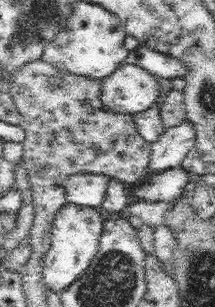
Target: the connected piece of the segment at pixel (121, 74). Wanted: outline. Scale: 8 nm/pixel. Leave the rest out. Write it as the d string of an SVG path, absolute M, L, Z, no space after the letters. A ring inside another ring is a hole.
M125 62L99 83L99 99L103 106L121 114L132 115L149 108L159 93L155 77Z

